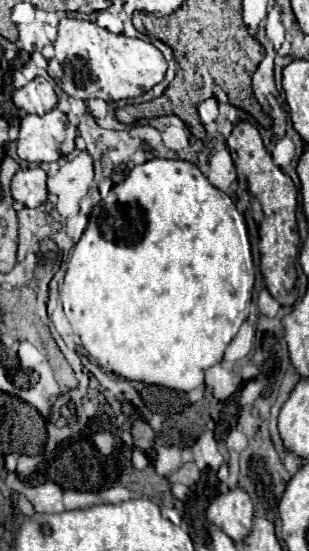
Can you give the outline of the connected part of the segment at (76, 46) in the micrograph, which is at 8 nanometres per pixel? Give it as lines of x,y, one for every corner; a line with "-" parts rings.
76,18
60,20
54,50
54,58
48,62
50,78
66,94
80,100
102,98
106,102
118,102
134,98
156,86
166,72
166,60
162,52
150,42
128,38
124,34
112,34
94,22

